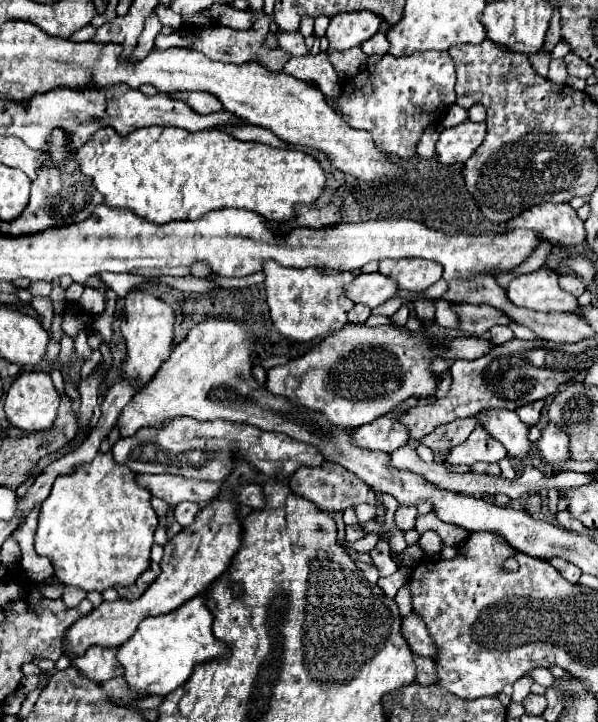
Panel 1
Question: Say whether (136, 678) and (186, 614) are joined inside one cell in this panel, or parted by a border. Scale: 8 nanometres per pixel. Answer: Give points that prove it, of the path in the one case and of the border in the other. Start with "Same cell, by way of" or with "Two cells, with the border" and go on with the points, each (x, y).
Same cell, by way of (137, 679), (164, 667), (180, 622)

